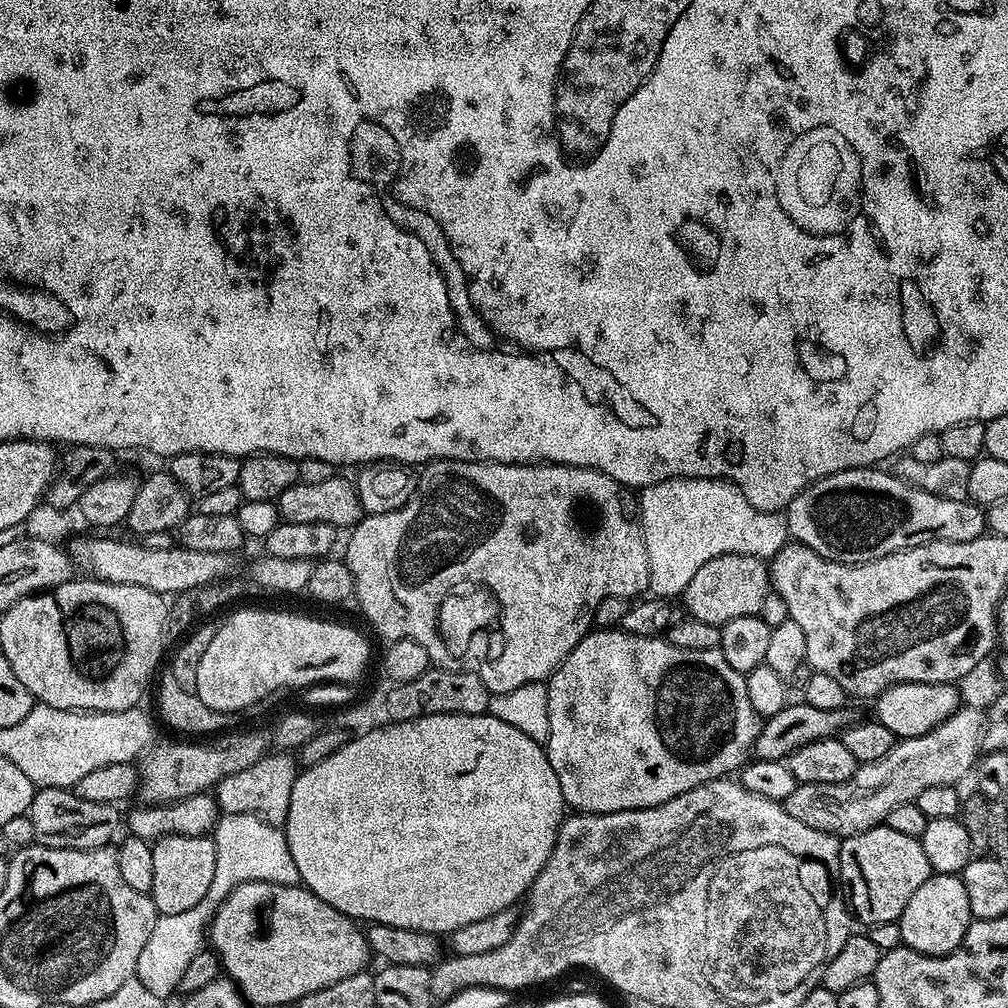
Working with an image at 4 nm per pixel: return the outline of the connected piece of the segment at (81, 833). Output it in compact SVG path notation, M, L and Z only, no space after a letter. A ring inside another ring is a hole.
M37 788L26 814L34 826L35 843L51 848L90 850L111 845L117 839L116 831L122 828L119 810L116 804L88 802L71 788Z

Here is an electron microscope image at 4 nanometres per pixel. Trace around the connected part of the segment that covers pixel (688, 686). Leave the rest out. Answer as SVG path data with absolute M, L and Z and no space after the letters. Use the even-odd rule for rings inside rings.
M619 627L589 632L582 638L582 642L578 642L578 646L574 646L574 650L570 650L570 654L546 681L550 702L550 738L546 751L550 766L554 766L554 774L558 774L558 786L562 786L565 805L580 814L653 808L706 782L723 780L739 773L755 749L762 725L762 718L756 713L754 706L750 706L750 694L746 694L744 678L745 673L734 670L734 666L730 666L719 647L710 650L686 650L672 645L666 638L630 634Z

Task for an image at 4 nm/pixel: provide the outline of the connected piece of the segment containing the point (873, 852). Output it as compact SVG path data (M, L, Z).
M879 826L840 841L840 887L846 893L851 915L855 919L857 916L864 926L899 921L902 910L906 910L906 902L910 902L918 886L931 875L933 870L930 862L926 862L926 850L922 850L920 841L910 838L910 834Z

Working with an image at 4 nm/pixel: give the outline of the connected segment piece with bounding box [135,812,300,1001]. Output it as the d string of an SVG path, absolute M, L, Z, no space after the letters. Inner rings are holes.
M226 812L217 819L210 835L214 842L214 882L210 882L206 898L202 898L194 910L186 910L186 914L157 915L154 930L150 930L150 938L146 938L146 946L142 946L142 955L138 957L137 980L165 1001L177 995L183 972L190 967L194 954L205 947L212 917L235 888L246 882L300 884L298 866L294 866L294 858L290 858L290 846L284 837L283 827L268 824L254 814Z

